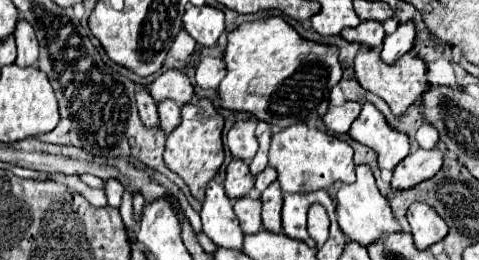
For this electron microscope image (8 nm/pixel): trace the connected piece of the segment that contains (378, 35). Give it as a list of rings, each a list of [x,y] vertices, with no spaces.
[[[365,20],[357,28],[345,28],[345,32],[341,32],[341,38],[347,42],[357,42],[367,48],[381,48],[385,32],[383,24],[377,24],[375,20]]]

